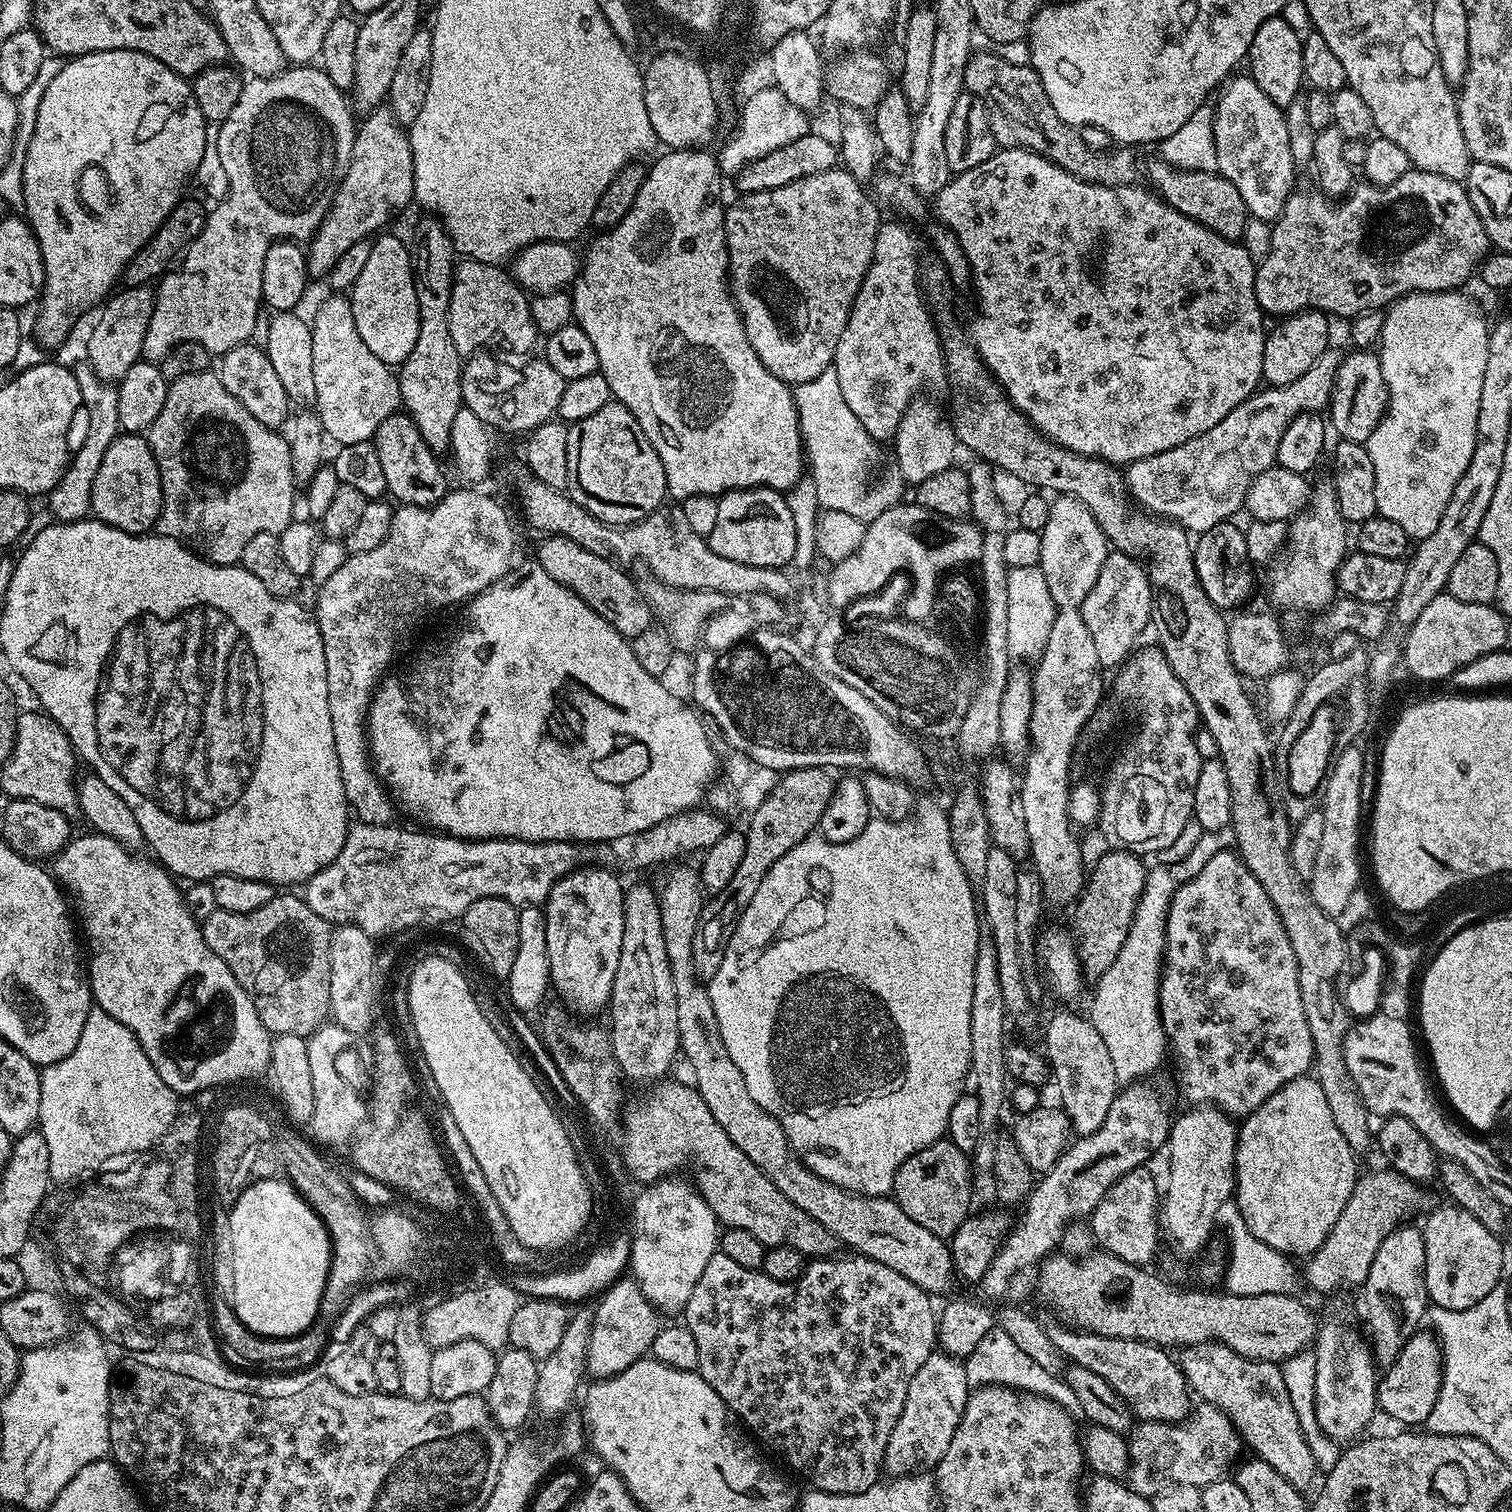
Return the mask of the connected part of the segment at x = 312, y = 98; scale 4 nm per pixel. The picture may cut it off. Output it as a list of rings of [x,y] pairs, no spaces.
[[[288,66],[276,76],[252,76],[245,79],[244,89],[242,94],[238,94],[238,102],[234,105],[234,110],[230,110],[227,120],[223,121],[219,127],[218,157],[221,159],[223,169],[226,170],[229,190],[224,198],[215,205],[217,208],[208,212],[206,222],[202,226],[202,234],[198,234],[198,238],[194,238],[194,242],[184,249],[182,259],[179,261],[179,264],[181,263],[180,272],[176,272],[177,270],[169,271],[159,281],[158,287],[155,289],[156,309],[150,318],[146,338],[142,342],[142,357],[148,362],[163,360],[164,355],[174,346],[187,340],[198,342],[206,351],[220,356],[237,345],[247,343],[254,322],[261,319],[262,316],[262,312],[260,312],[260,308],[262,309],[262,262],[266,262],[266,250],[277,238],[284,242],[311,241],[312,236],[320,228],[320,224],[330,210],[332,200],[336,196],[336,187],[342,182],[342,178],[346,178],[346,170],[352,161],[358,120],[350,107],[349,97],[338,86],[334,86],[334,82],[330,82],[323,67]]]

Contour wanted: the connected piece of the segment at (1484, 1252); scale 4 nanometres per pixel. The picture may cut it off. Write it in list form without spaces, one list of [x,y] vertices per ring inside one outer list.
[[[1455,1206],[1448,1208],[1436,1208],[1428,1216],[1428,1221],[1422,1224],[1424,1245],[1426,1246],[1426,1286],[1429,1301],[1438,1307],[1456,1311],[1470,1306],[1482,1300],[1490,1290],[1502,1280],[1502,1268],[1504,1266],[1504,1252],[1500,1249],[1501,1237],[1497,1233],[1486,1230],[1474,1214]]]

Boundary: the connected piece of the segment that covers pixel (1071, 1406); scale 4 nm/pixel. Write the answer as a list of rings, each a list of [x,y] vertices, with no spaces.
[[[994,1326],[986,1332],[985,1337],[975,1346],[964,1360],[964,1369],[971,1387],[985,1387],[989,1384],[1002,1385],[1004,1388],[1013,1388],[1019,1392],[1028,1392],[1034,1396],[1046,1397],[1048,1400],[1057,1401],[1060,1406],[1073,1418],[1083,1415],[1082,1402],[1075,1397],[1072,1387],[1065,1379],[1047,1373],[1034,1358],[1027,1357],[1025,1353],[1011,1340],[999,1326]]]

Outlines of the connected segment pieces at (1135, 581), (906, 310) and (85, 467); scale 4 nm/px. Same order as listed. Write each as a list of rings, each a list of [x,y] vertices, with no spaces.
[[[1109,551],[1102,574],[1098,574],[1094,590],[1086,594],[1080,613],[1086,622],[1086,630],[1090,630],[1090,638],[1094,638],[1094,650],[1098,650],[1101,669],[1123,665],[1137,647],[1136,639],[1143,634],[1147,624],[1149,627],[1154,616],[1154,593],[1145,565],[1125,552]]]
[[[884,222],[880,225],[880,233],[874,242],[872,261],[854,298],[846,330],[842,330],[842,338],[838,338],[838,350],[832,359],[832,368],[838,374],[839,387],[847,405],[877,442],[891,441],[895,437],[901,416],[912,405],[912,401],[923,393],[920,391],[924,384],[945,379],[944,352],[940,348],[940,336],[936,332],[933,315],[922,295],[918,279],[916,240],[908,236],[906,229],[899,228],[896,224]]]
[[[87,363],[75,365],[74,371],[80,387],[80,402],[83,415],[88,415],[88,425],[84,428],[84,441],[75,445],[68,461],[68,468],[62,474],[58,486],[47,493],[47,511],[51,512],[57,521],[72,524],[75,520],[83,520],[92,510],[92,491],[94,478],[98,474],[98,466],[102,466],[102,458],[106,458],[106,450],[121,435],[122,429],[118,422],[118,394],[111,384],[104,383],[93,374]]]

